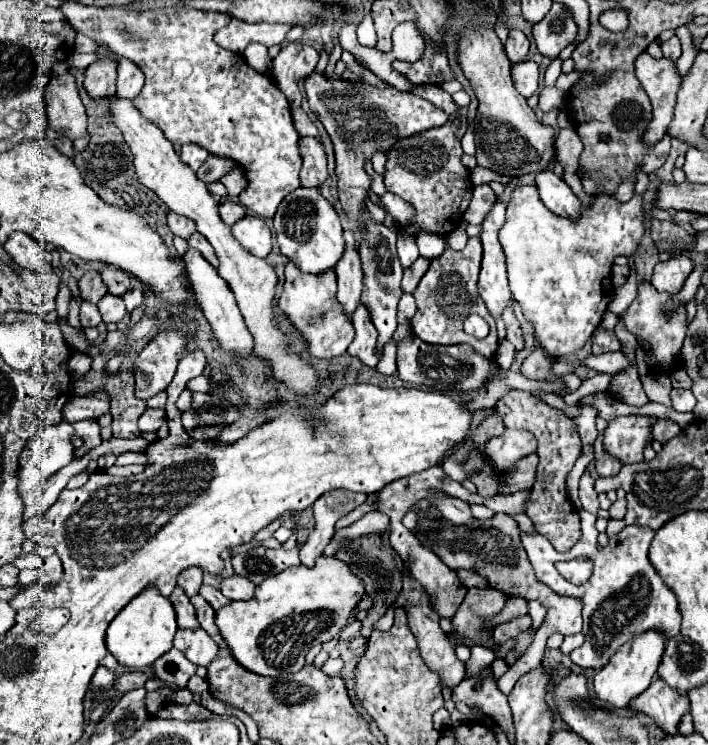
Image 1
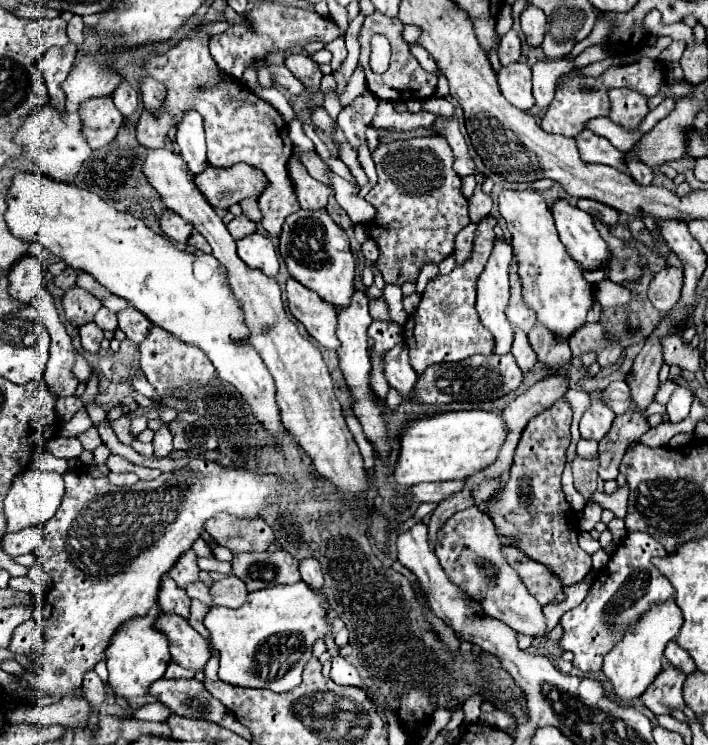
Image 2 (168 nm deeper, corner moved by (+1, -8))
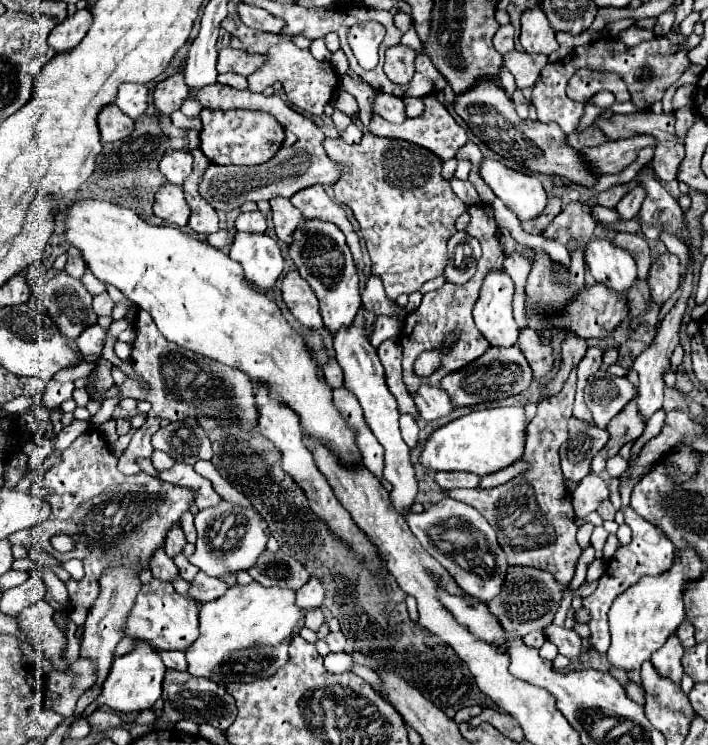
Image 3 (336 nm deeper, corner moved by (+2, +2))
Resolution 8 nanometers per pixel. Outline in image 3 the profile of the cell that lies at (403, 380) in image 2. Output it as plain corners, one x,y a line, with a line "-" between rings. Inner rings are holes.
421,386
419,392
413,396
419,414
425,422
433,422
439,420
447,414
451,414
455,408
449,400
449,394
441,388
431,388
431,386

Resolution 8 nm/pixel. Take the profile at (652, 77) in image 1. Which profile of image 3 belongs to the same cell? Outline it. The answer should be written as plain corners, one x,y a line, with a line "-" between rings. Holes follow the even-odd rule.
635,186
619,204
617,204
617,214
619,214
619,220
631,220
637,216
639,208
641,208
641,202
643,202
643,188

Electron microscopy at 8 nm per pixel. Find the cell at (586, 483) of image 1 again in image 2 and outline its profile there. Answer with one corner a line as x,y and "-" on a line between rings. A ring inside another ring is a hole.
576,456
574,464
572,464
572,470
574,470
574,486
576,486
576,490
578,490
586,500
590,500
592,494
596,492
598,460
582,460
582,458

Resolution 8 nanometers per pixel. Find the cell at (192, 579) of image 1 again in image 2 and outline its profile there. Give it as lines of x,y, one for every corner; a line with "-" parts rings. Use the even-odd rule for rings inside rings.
190,550
190,552
186,552
186,554
176,562
176,566
172,568
170,578
172,578
180,588
186,588
188,584
198,582
198,580
200,580
198,556
196,556
192,550

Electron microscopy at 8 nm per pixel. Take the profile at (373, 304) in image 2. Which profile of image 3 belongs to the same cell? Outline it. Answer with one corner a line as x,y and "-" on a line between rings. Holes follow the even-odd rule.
365,132
361,144
355,146
345,144
341,138
325,138
323,148
331,160
343,162
347,166
343,178
333,184
333,192
339,202
353,210
371,256
371,274
383,280
387,298
395,300
399,294
409,296
411,292
417,292
427,280
441,276
443,266
447,266
447,242
457,232
455,218
467,208
453,194
451,184
441,178
441,160
429,150
411,142
381,138
373,136
371,132

